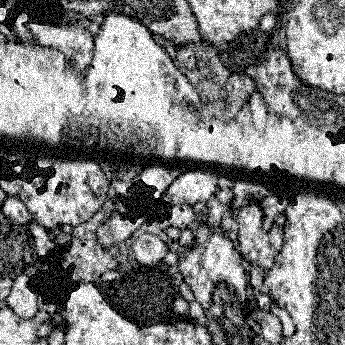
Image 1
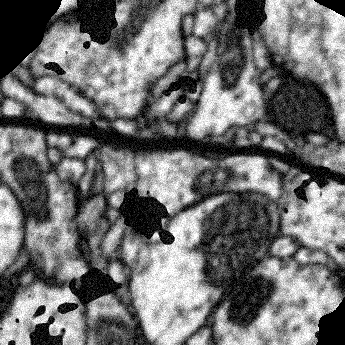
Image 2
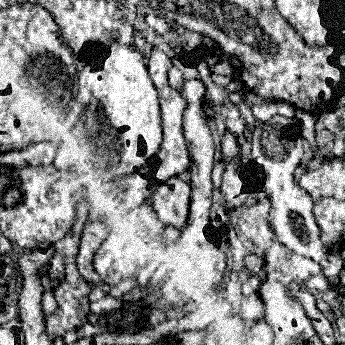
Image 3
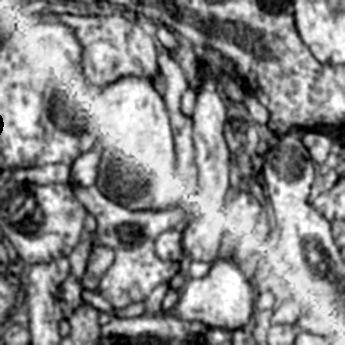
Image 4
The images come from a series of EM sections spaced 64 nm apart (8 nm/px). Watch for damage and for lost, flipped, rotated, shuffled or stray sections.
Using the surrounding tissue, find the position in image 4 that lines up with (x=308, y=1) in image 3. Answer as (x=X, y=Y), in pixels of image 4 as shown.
(x=323, y=23)

